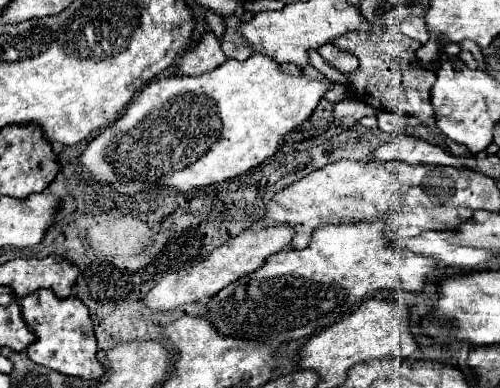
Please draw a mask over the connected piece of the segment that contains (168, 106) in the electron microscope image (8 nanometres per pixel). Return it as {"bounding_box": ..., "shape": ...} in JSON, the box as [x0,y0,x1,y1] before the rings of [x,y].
{"bounding_box":[79,53,331,197],"shape":[[[253,53],[245,61],[225,61],[217,69],[197,75],[173,75],[165,79],[153,79],[139,91],[133,103],[105,127],[79,155],[79,165],[83,165],[91,181],[101,187],[115,189],[121,197],[131,197],[137,193],[153,189],[175,189],[191,191],[197,187],[207,187],[213,183],[237,177],[265,159],[269,159],[289,131],[299,127],[319,105],[319,99],[331,89],[331,81],[313,81],[307,75],[291,77],[279,69],[279,65],[267,57]]]}

